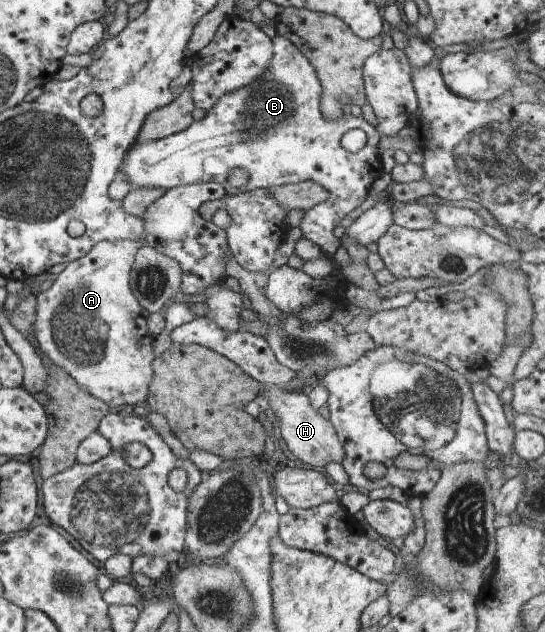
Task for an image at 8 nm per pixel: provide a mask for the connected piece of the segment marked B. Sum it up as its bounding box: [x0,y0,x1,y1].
[120,34,384,257]

